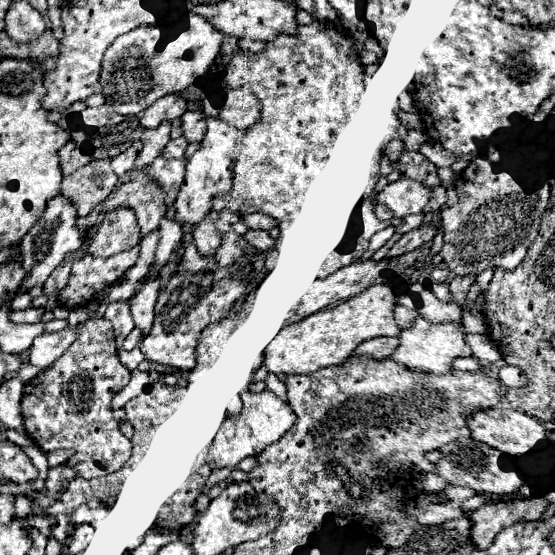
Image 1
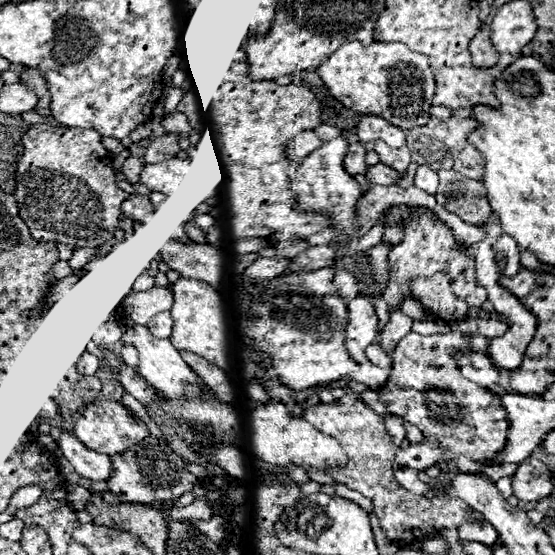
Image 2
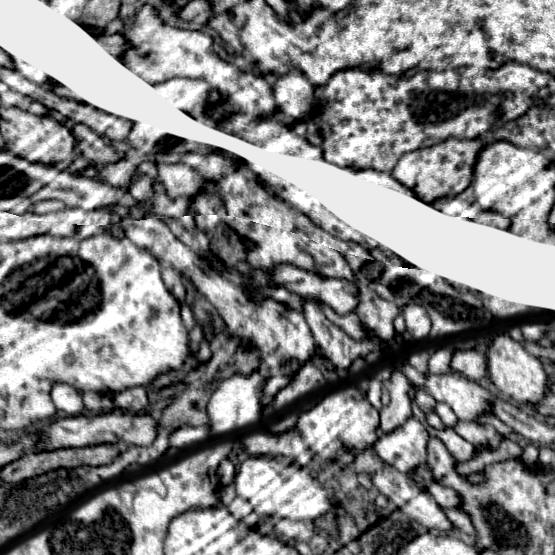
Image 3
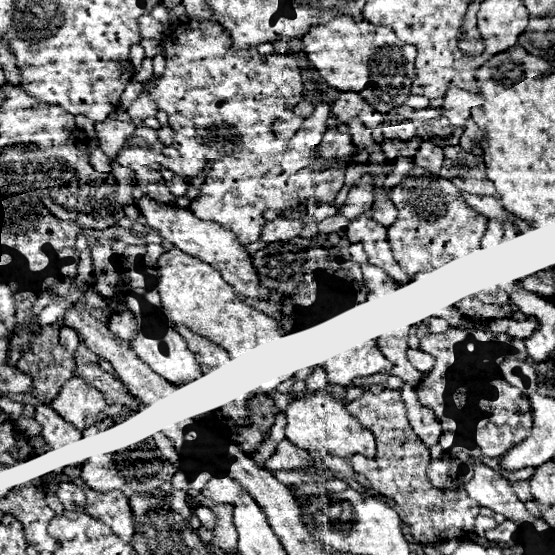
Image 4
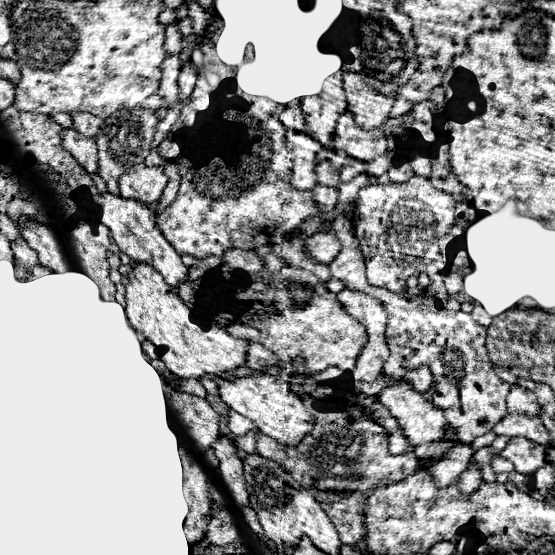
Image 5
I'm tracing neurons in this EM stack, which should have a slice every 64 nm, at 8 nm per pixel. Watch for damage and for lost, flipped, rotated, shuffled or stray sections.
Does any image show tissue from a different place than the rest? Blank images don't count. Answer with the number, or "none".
3

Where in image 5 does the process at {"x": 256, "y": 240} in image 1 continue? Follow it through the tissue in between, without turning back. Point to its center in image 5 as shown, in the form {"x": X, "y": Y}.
{"x": 239, "y": 260}

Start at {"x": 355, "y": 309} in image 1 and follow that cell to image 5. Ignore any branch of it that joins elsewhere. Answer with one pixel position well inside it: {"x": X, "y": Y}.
{"x": 156, "y": 310}

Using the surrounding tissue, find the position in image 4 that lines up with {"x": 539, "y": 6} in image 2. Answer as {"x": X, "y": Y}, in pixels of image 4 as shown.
{"x": 526, "y": 0}

